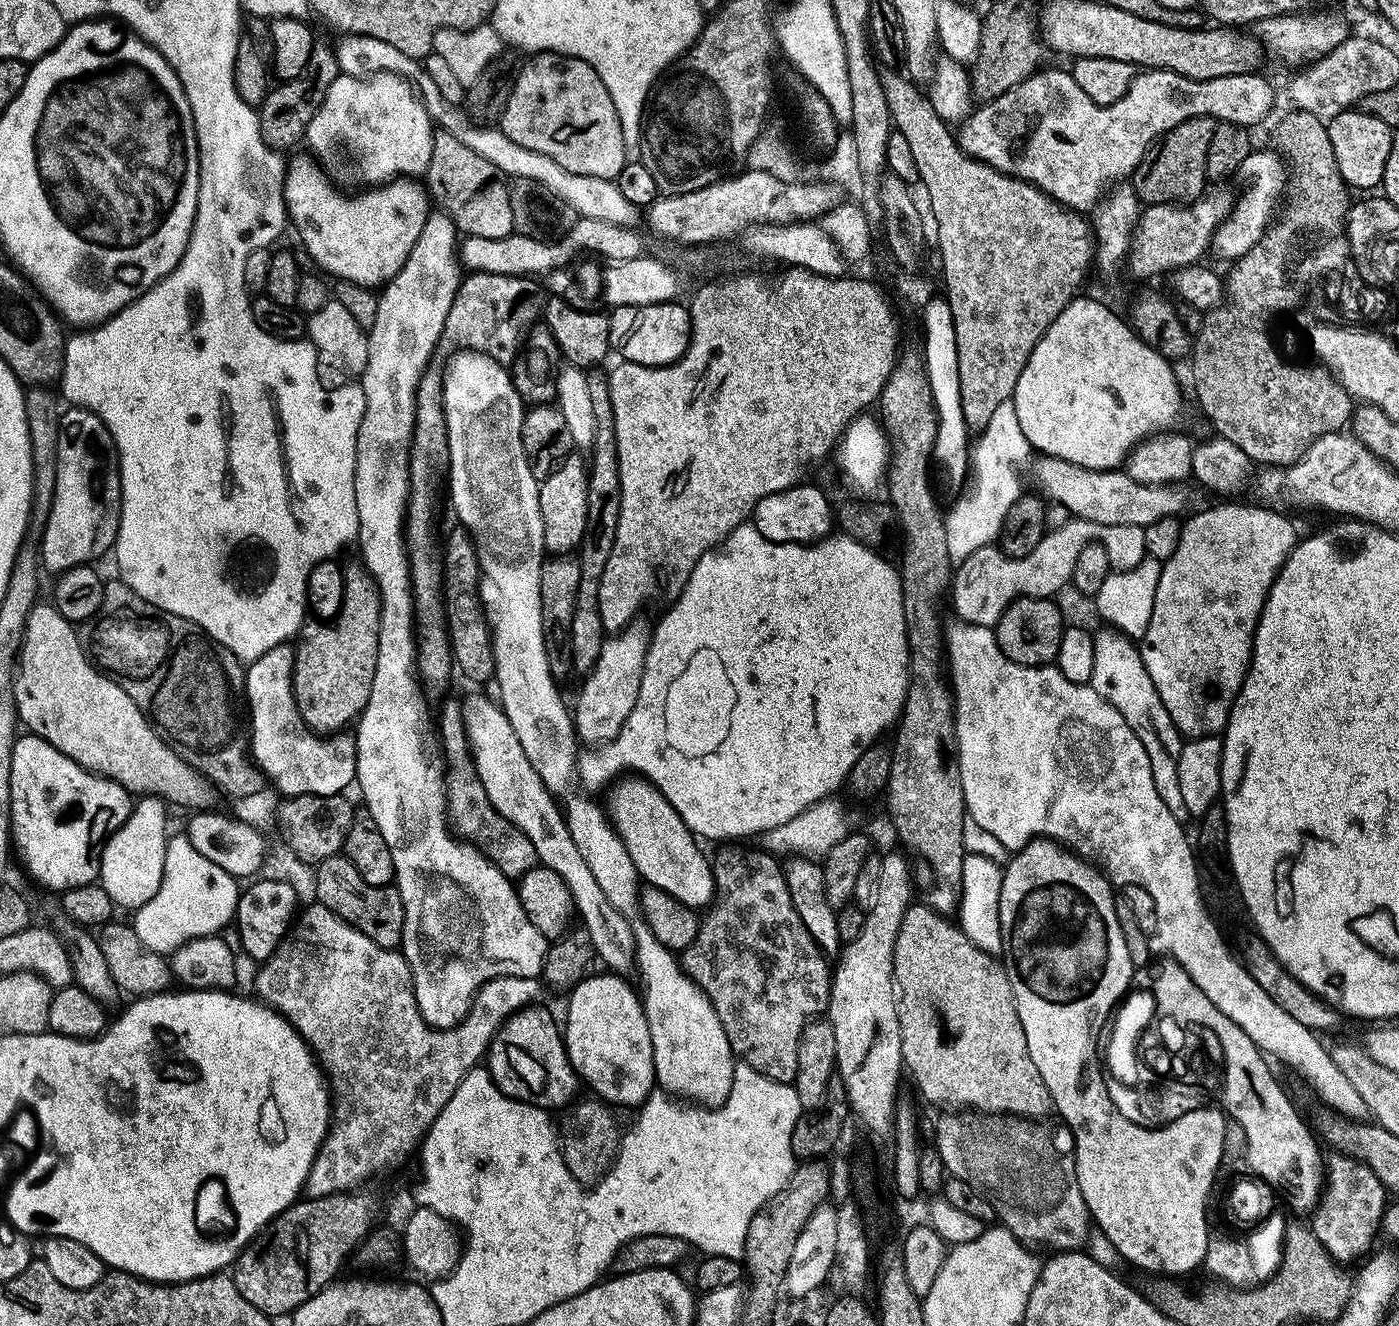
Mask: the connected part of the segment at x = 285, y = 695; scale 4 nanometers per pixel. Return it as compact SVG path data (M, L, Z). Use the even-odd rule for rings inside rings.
M282 643L266 650L266 654L262 654L247 665L244 696L248 699L248 732L252 735L250 756L255 767L281 792L279 794L281 797L306 794L339 796L347 793L348 787L353 787L356 778L356 738L352 734L332 734L325 738L305 729L300 711L296 709L296 696L292 693L292 667L295 661L295 651L287 643Z

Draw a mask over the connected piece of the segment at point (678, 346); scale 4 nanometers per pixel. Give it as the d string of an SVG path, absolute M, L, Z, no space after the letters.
M680 302L642 306L616 304L613 309L608 316L610 342L615 351L620 351L621 361L661 368L664 364L673 364L687 350L692 337L692 313Z

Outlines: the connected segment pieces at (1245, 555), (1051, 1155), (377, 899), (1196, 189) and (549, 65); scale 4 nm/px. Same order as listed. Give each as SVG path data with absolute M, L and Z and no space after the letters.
M1216 504L1213 508L1204 508L1196 512L1187 521L1183 521L1181 540L1177 549L1163 561L1158 578L1158 590L1154 594L1154 614L1150 614L1150 626L1146 626L1144 639L1139 641L1140 657L1146 666L1146 674L1150 674L1150 682L1154 682L1154 690L1158 690L1158 698L1162 698L1162 706L1166 706L1166 714L1180 731L1181 737L1195 738L1197 736L1215 736L1223 733L1228 725L1228 715L1232 712L1232 704L1244 681L1244 674L1248 670L1248 662L1252 659L1252 639L1256 633L1256 621L1262 614L1264 599L1268 596L1274 578L1280 573L1280 568L1286 558L1298 543L1296 528L1280 512L1272 508L1259 508L1256 504Z
M944 1114L940 1121L934 1124L935 1137L934 1143L938 1150L938 1154L941 1156L941 1160L944 1163L944 1171L948 1176L957 1176L962 1178L962 1182L966 1182L971 1188L975 1188L983 1196L988 1197L988 1201L992 1204L993 1210L995 1210L999 1223L1003 1227L1008 1228L1020 1239L1021 1244L1025 1246L1033 1246L1032 1244L1049 1244L1050 1247L1056 1248L1057 1253L1071 1254L1077 1250L1083 1249L1084 1243L1088 1240L1088 1224L1090 1228L1090 1213L1086 1202L1082 1198L1082 1190L1078 1190L1078 1174L1076 1173L1076 1157L1071 1151L1068 1152L1064 1148L1060 1148L1064 1144L1064 1140L1060 1136L1052 1137L1048 1136L1044 1140L1044 1145L1041 1146L1040 1152L1036 1149L1036 1140L1032 1136L1027 1136L1024 1133L1024 1128L1019 1119L1016 1118L997 1118L995 1115L980 1114L975 1118L977 1120L967 1120L967 1115L964 1114Z
M343 854L326 858L322 863L315 865L314 872L316 872L315 899L319 903L324 904L334 914L338 914L362 934L366 934L370 942L383 948L399 949L404 907L400 891L395 886L370 886L370 882L362 879L362 874L354 870L354 866Z
M1195 116L1171 128L1145 152L1140 164L1130 177L1130 183L1145 205L1190 204L1205 195L1204 184L1209 183L1206 174L1206 150L1210 150L1210 138L1214 138L1217 121L1210 116Z
M541 52L529 60L532 61L521 67L514 82L514 94L510 94L510 102L506 102L506 110L498 125L500 131L510 138L510 142L518 142L518 146L526 146L526 150L546 154L546 158L558 162L558 166L570 174L615 180L625 164L622 124L618 122L618 110L614 110L610 93L606 86L602 86L602 78L598 78L594 66L560 52Z

